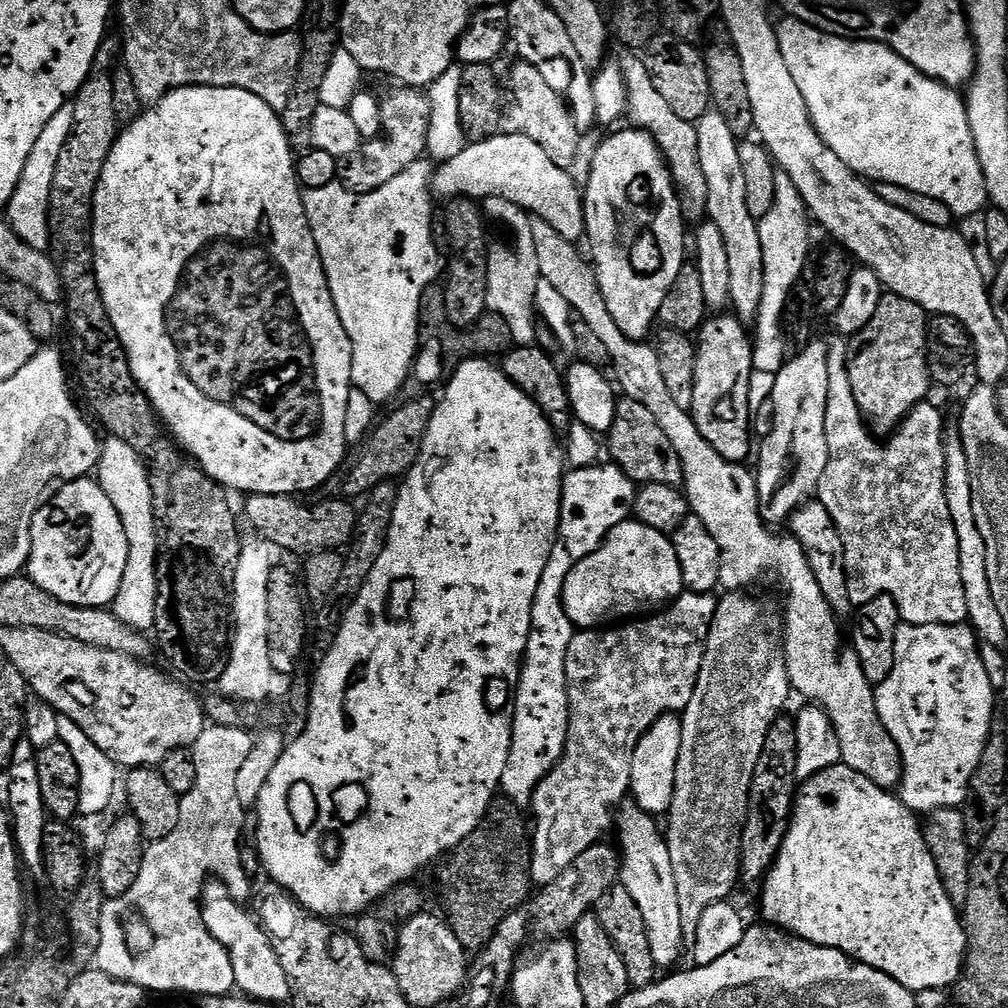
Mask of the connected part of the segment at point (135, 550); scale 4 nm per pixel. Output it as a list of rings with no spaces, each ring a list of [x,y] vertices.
[[[108,438],[100,446],[98,482],[106,498],[110,498],[114,510],[118,510],[118,518],[122,522],[122,530],[126,530],[128,543],[126,574],[122,574],[122,586],[118,586],[118,594],[110,607],[118,618],[122,618],[122,622],[126,622],[126,626],[134,626],[134,630],[147,633],[156,627],[156,561],[160,551],[160,541],[156,538],[154,498],[150,490],[148,468],[140,459],[140,455],[130,446],[126,446],[126,442]]]

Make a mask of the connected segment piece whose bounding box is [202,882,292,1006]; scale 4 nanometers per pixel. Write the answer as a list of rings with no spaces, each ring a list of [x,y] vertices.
[[[209,883],[202,897],[204,924],[232,955],[234,982],[245,997],[258,1000],[264,1006],[280,1004],[283,1000],[285,1003],[291,997],[292,987],[286,978],[286,970],[282,970],[275,943],[262,927],[261,921],[257,917],[255,920],[244,907],[241,901],[229,896],[228,887],[224,884]]]

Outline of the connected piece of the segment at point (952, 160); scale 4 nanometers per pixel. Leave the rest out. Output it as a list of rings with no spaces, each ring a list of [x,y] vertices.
[[[791,18],[779,21],[776,37],[782,58],[786,58],[786,66],[790,66],[790,74],[794,74],[802,98],[806,98],[816,133],[850,170],[869,182],[902,186],[926,194],[926,198],[938,198],[956,218],[979,217],[989,207],[982,162],[978,162],[978,150],[974,150],[974,134],[970,134],[968,109],[957,89],[930,79],[910,66],[893,48],[872,40],[831,36]]]

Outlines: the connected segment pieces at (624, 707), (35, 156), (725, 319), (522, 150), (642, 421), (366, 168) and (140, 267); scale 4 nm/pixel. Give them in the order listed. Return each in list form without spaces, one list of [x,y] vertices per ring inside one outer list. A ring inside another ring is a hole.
[[[685,591],[655,614],[603,630],[580,630],[573,635],[566,650],[568,737],[564,757],[542,778],[530,805],[534,821],[530,832],[533,885],[554,882],[582,850],[601,843],[604,831],[613,827],[614,809],[629,795],[632,786],[632,763],[638,742],[660,716],[683,713],[694,694],[717,603],[713,593]]]
[[[71,103],[62,106],[50,122],[46,122],[46,130],[34,142],[34,150],[30,150],[30,158],[26,158],[26,170],[22,170],[22,178],[18,182],[18,190],[14,190],[14,198],[6,209],[7,223],[26,242],[35,248],[47,249],[50,244],[50,226],[48,225],[48,207],[50,206],[50,186],[54,186],[54,169],[58,166],[58,154],[62,154],[62,146],[66,146],[66,138],[70,138],[70,130],[74,122],[74,110]]]
[[[716,314],[705,319],[698,329],[694,402],[690,411],[702,438],[706,438],[722,458],[739,464],[747,461],[752,446],[752,396],[748,393],[754,377],[752,340],[749,329],[747,332],[744,329],[747,327],[735,315],[724,315],[728,314]]]
[[[515,130],[507,136],[491,136],[477,144],[468,142],[460,154],[443,161],[433,171],[430,188],[437,197],[466,196],[469,200],[483,202],[488,197],[501,196],[508,202],[532,212],[533,216],[550,222],[562,238],[579,245],[585,239],[584,198],[581,185],[572,181],[572,172],[554,166],[552,159],[542,151],[534,138]]]
[[[621,399],[616,406],[616,421],[606,434],[606,452],[617,468],[630,477],[637,485],[664,483],[666,486],[679,489],[684,482],[684,471],[678,454],[674,454],[674,446],[670,446],[670,438],[662,434],[662,426],[654,422],[654,414],[642,406],[642,402]]]
[[[396,86],[393,92],[379,97],[380,113],[384,119],[383,134],[375,140],[361,143],[358,150],[349,156],[341,156],[336,161],[336,175],[339,183],[351,192],[373,192],[390,178],[398,178],[414,161],[425,155],[427,131],[430,130],[431,104],[427,95],[419,88]]]
[[[186,86],[175,88],[168,92],[157,104],[145,107],[137,120],[132,121],[117,135],[114,146],[106,158],[106,166],[102,166],[100,185],[96,187],[96,202],[92,205],[92,255],[96,258],[96,284],[100,287],[100,297],[108,311],[108,317],[112,323],[112,331],[116,333],[117,340],[126,350],[130,370],[138,382],[138,386],[146,394],[146,398],[152,403],[152,408],[160,417],[165,429],[170,433],[173,441],[200,468],[210,479],[217,480],[226,490],[233,493],[244,492],[243,494],[274,494],[275,496],[296,496],[304,494],[300,492],[312,492],[320,488],[340,468],[344,460],[344,451],[350,448],[346,438],[346,402],[354,390],[352,383],[352,343],[338,318],[338,310],[332,301],[332,295],[328,289],[328,279],[324,273],[324,267],[320,261],[320,251],[312,237],[310,222],[306,218],[304,209],[304,192],[301,189],[300,181],[296,178],[296,160],[294,149],[288,140],[284,129],[284,121],[281,113],[275,112],[258,94],[250,94],[250,90],[238,90],[237,88],[215,88],[214,86]],[[308,420],[308,428],[300,428]]]

